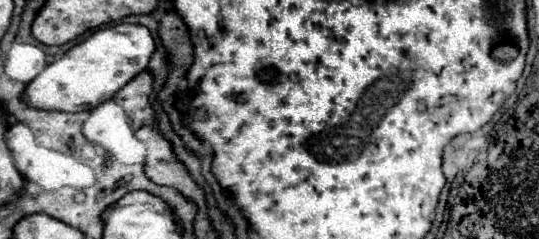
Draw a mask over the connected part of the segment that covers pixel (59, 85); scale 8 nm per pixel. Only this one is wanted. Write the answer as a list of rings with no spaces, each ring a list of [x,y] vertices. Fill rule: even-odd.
[[[117,24],[113,28],[97,30],[37,74],[37,78],[25,86],[21,100],[29,102],[29,106],[41,106],[41,110],[91,110],[97,104],[111,100],[121,86],[143,72],[153,48],[155,42],[149,30],[139,24]]]

